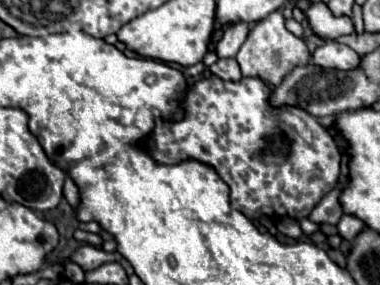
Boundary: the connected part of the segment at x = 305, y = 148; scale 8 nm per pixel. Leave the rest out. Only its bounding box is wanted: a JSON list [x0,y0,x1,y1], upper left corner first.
[145,76,341,220]

